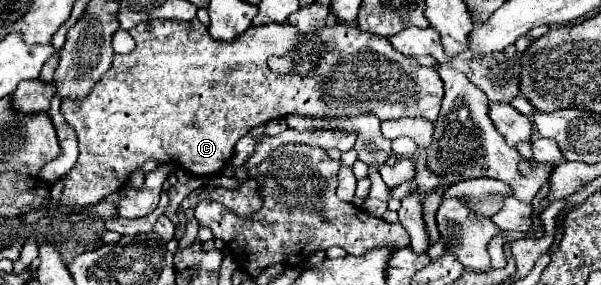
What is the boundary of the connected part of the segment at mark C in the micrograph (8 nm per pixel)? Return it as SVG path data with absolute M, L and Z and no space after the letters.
M193 17L191 21L153 19L153 21L147 21L147 23L141 23L141 25L133 27L129 33L133 33L133 39L135 39L137 47L131 53L127 53L127 55L115 55L111 69L95 83L95 87L89 91L89 95L83 101L81 99L63 99L61 101L61 113L63 113L65 121L75 129L77 139L79 139L79 159L77 159L75 167L67 175L63 175L63 193L61 193L61 203L63 205L91 205L91 203L97 203L97 201L105 199L107 195L111 195L117 189L121 189L127 183L131 171L139 169L149 159L175 163L177 167L189 171L191 175L199 175L199 177L219 173L229 163L229 159L233 155L233 149L235 149L235 143L243 135L247 135L251 129L255 129L259 125L265 125L265 123L269 123L273 119L281 119L281 117L285 117L289 113L305 113L305 115L311 115L311 117L349 117L351 113L375 113L379 117L379 121L401 119L401 117L425 117L431 123L435 123L437 115L439 115L441 101L443 101L443 81L441 81L439 73L433 67L421 67L413 57L405 57L405 55L397 53L387 39L377 37L377 35L369 35L369 33L365 33L365 31L361 31L357 27L349 27L349 25L333 25L333 27L321 29L321 33L317 33L321 37L321 41L327 45L329 51L323 55L321 63L309 73L309 77L299 77L299 75L293 75L293 73L279 75L279 73L273 73L267 67L269 57L273 57L273 55L287 55L301 41L301 37L297 37L297 31L293 29L293 25L287 25L287 23L285 25L251 27L251 29L247 29L241 37L237 37L231 43L211 39L211 35L207 33L207 27L197 17Z

